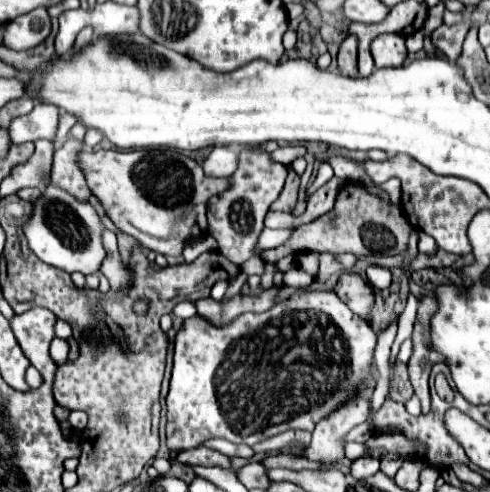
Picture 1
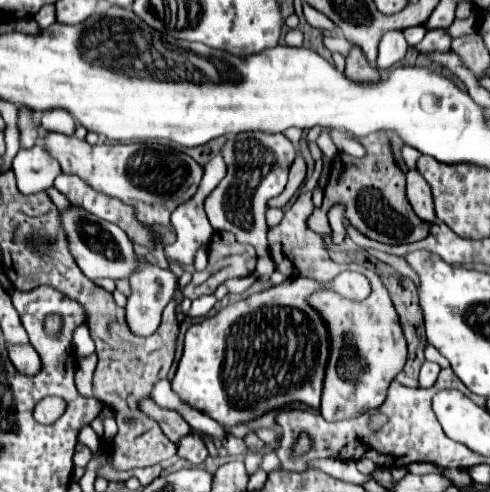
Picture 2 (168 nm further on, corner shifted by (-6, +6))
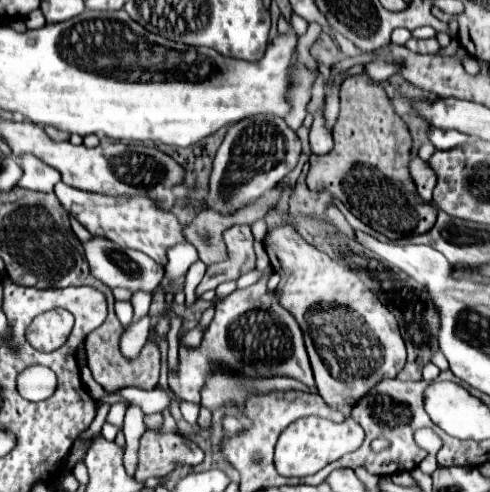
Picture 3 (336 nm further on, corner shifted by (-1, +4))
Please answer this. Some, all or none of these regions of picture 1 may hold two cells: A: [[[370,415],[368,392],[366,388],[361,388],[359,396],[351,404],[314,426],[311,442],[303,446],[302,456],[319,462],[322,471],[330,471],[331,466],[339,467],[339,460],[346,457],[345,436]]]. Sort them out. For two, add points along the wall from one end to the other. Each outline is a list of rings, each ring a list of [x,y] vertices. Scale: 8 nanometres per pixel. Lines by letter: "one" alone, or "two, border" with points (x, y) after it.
A: one

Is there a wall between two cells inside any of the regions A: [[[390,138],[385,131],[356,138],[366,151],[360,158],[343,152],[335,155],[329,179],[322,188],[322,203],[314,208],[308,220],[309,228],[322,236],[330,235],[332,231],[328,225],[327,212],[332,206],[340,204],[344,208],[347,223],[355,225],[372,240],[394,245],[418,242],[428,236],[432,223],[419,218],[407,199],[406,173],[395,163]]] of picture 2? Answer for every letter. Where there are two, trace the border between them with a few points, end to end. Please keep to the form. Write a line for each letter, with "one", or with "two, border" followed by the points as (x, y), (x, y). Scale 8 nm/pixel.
A: one

